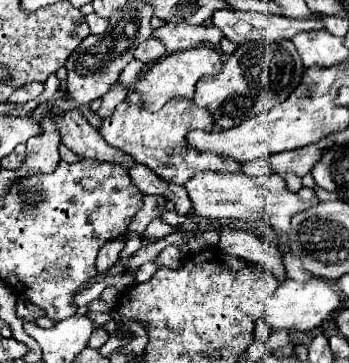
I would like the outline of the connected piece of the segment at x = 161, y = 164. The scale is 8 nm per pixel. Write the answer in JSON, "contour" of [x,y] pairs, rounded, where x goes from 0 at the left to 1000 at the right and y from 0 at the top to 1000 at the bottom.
{"contour":[[[501,267],[484,284],[473,284],[467,300],[433,311],[404,300],[398,289],[375,289],[352,278],[330,311],[307,328],[295,328],[295,355],[289,372],[295,383],[370,421],[393,449],[421,455],[433,471],[444,471],[461,493],[507,510],[530,510],[547,488],[559,488],[576,471],[628,471],[628,477],[691,477],[696,449],[668,444],[662,433],[628,427],[628,421],[576,421],[553,405],[536,399],[536,366],[553,355],[582,355],[582,361],[610,361],[610,322],[599,300],[553,289],[553,278]]]}

